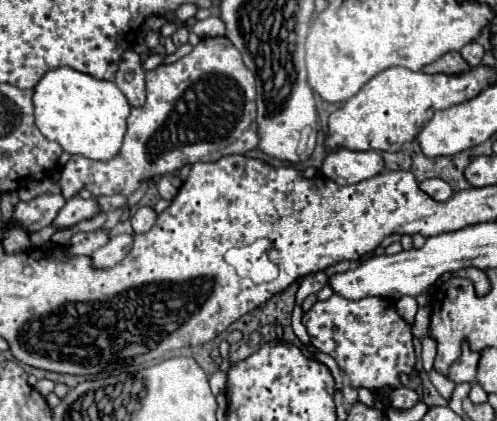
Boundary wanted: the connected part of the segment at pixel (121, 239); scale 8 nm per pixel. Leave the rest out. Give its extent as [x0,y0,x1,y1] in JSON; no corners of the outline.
[90,235,132,269]

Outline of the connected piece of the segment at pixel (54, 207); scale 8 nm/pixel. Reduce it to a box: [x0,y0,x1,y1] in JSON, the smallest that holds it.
[14,193,64,233]

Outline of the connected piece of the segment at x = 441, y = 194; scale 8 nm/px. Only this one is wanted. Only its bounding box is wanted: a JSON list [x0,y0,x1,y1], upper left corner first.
[420,179,454,201]

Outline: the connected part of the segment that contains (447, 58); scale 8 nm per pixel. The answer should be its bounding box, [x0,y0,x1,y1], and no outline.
[424,53,470,75]

